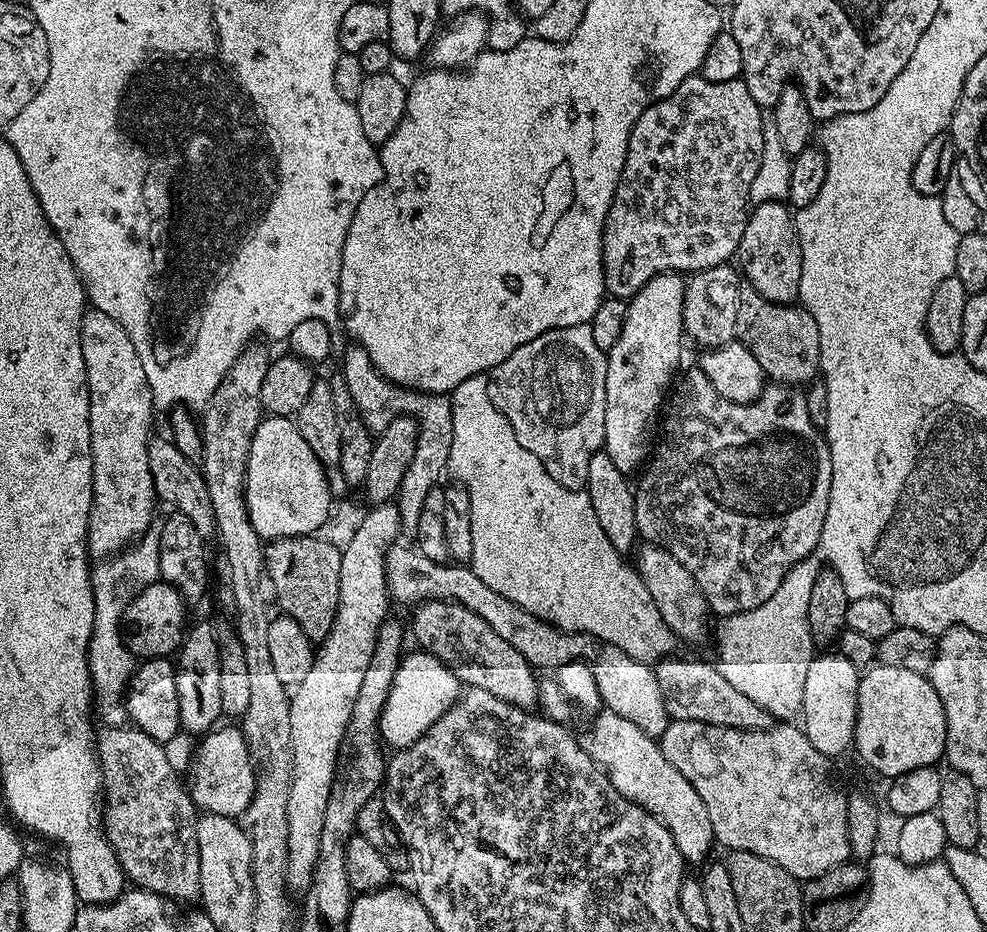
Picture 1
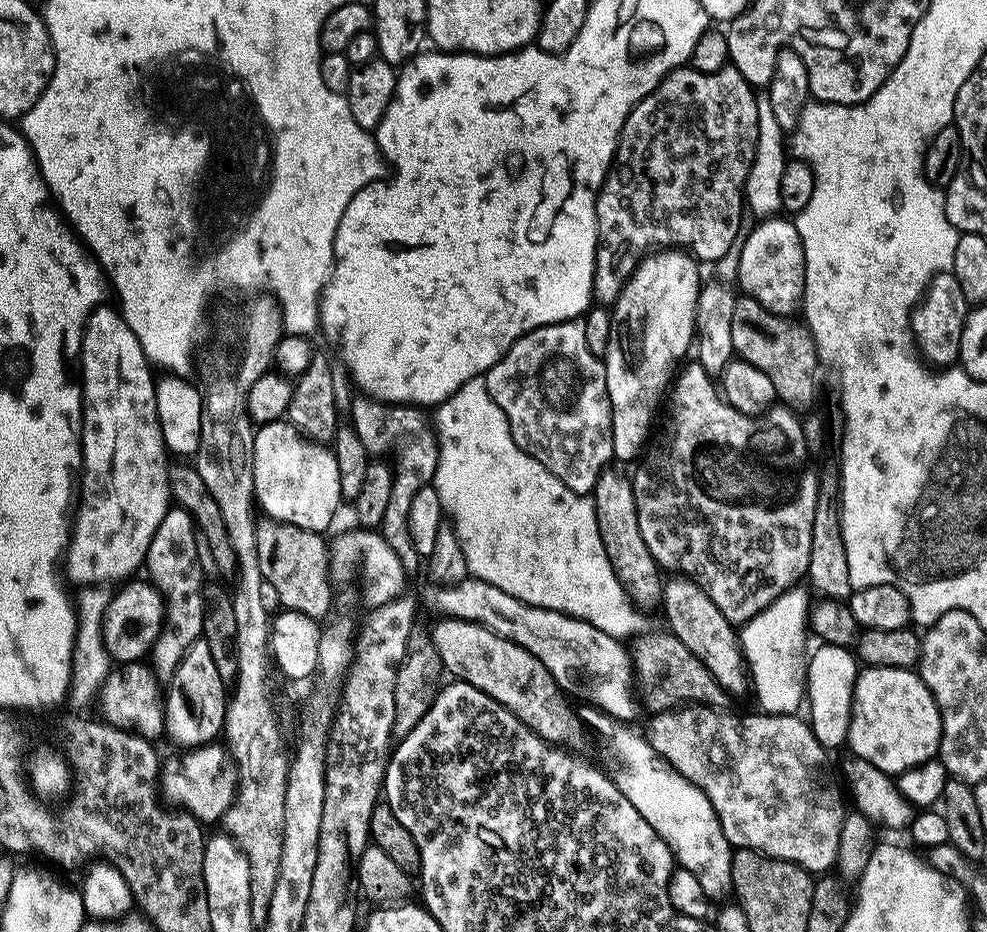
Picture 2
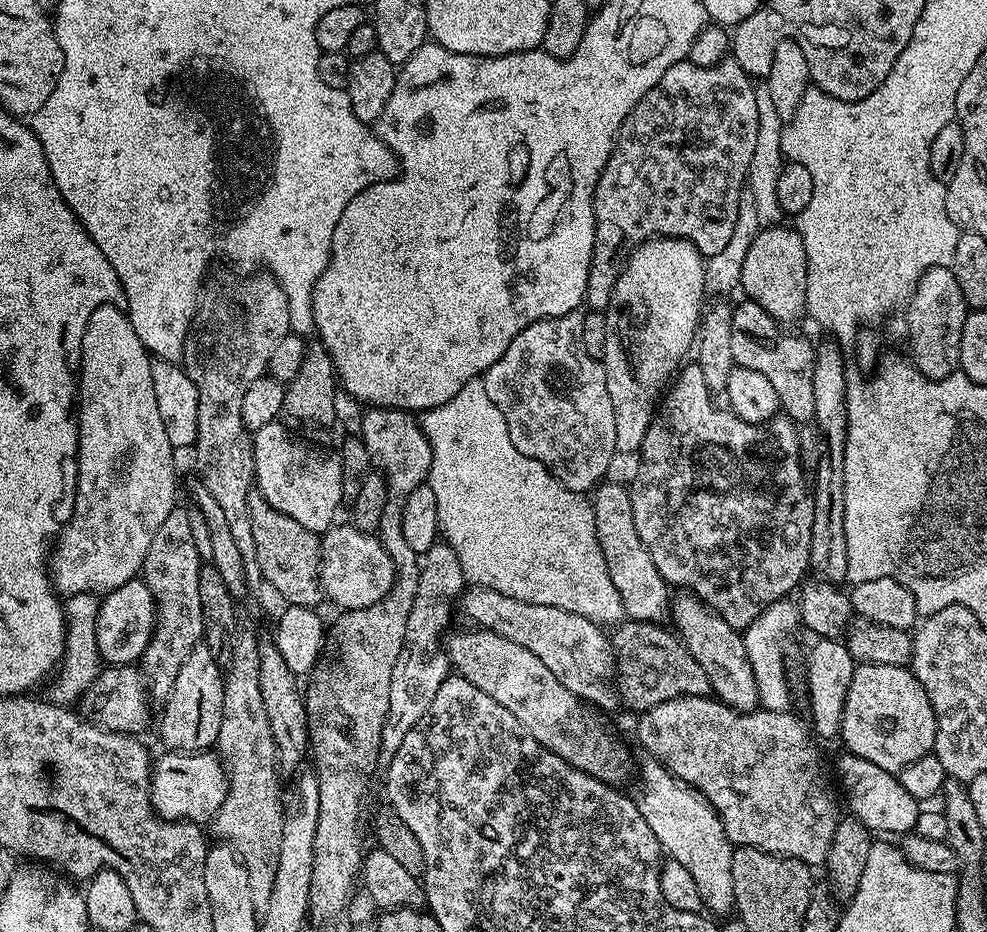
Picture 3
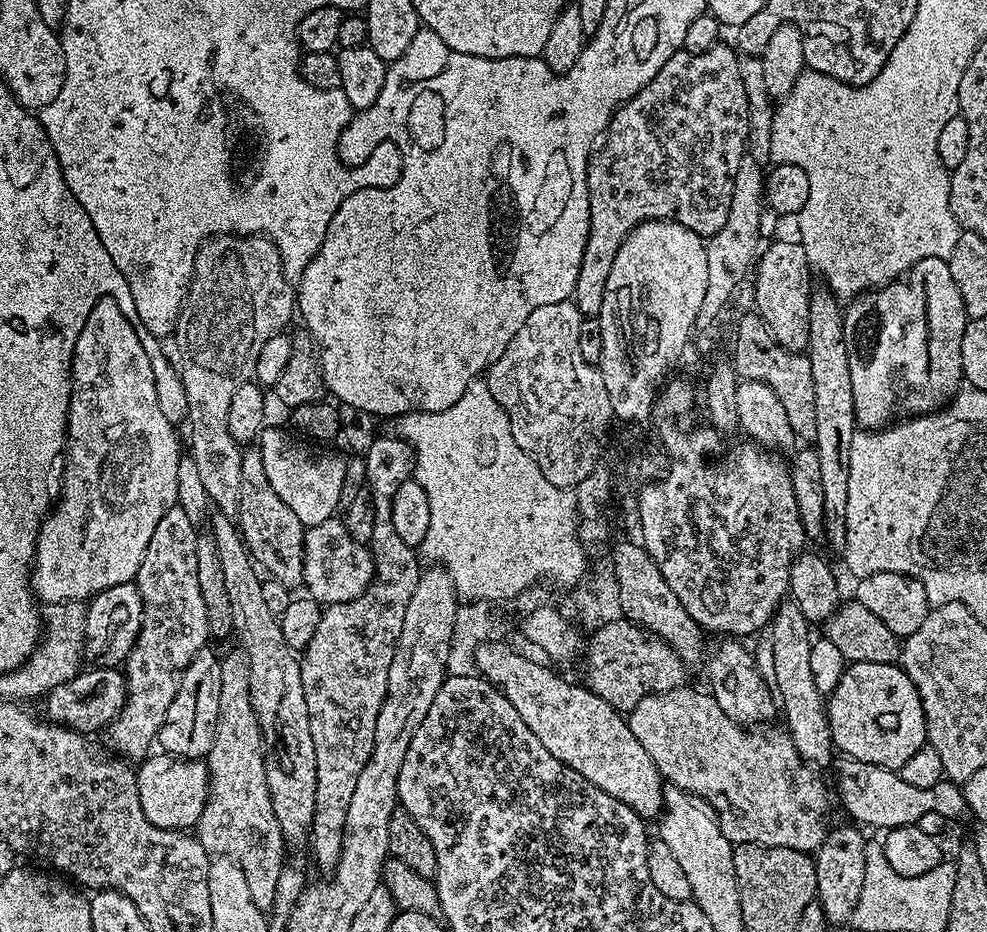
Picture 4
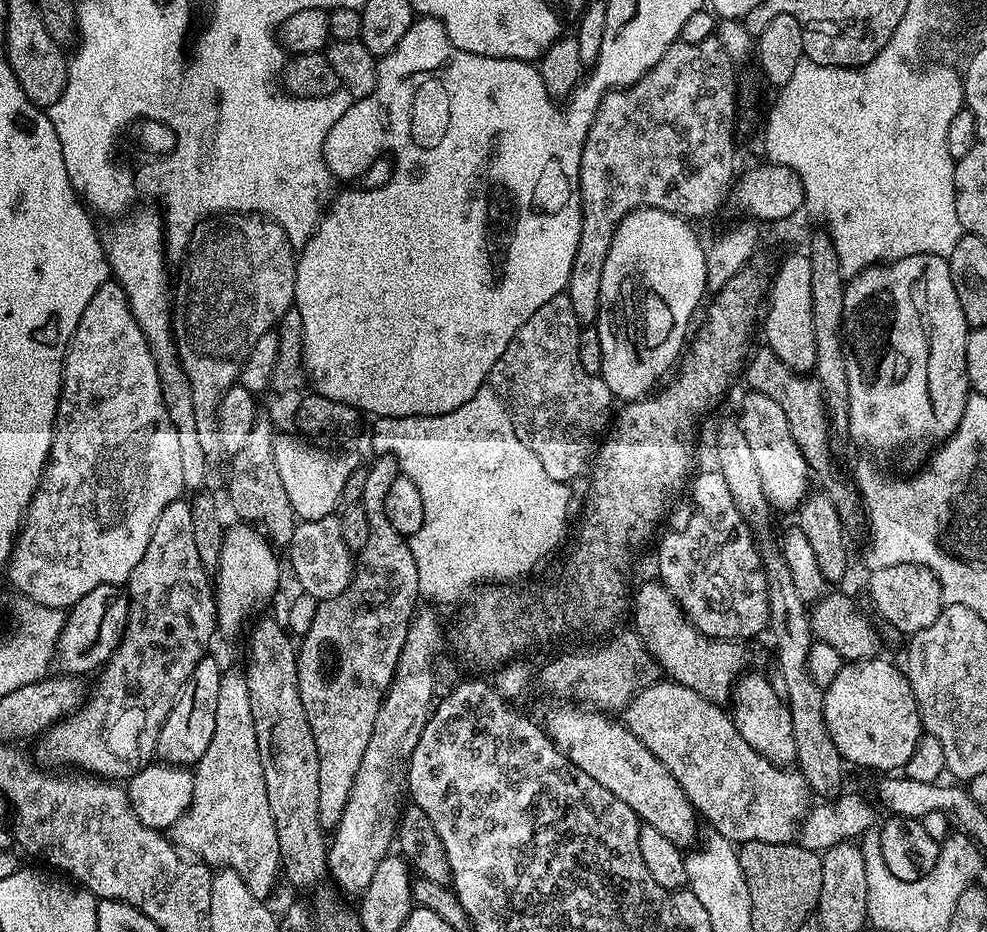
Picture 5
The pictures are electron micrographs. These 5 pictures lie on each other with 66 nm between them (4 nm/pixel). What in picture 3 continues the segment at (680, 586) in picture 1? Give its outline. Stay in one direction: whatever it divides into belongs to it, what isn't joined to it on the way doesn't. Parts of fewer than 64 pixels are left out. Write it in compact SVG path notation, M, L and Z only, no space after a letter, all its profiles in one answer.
M687 590L671 597L670 610L671 623L676 623L675 631L683 640L686 650L690 650L694 662L706 670L715 699L741 714L757 711L761 707L758 682L748 661L743 635Z

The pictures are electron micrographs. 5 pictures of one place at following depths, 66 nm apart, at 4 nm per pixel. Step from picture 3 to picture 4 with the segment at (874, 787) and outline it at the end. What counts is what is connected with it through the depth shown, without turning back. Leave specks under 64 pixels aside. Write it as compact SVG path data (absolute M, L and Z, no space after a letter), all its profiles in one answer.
M852 757L839 759L834 766L835 772L840 800L845 810L861 825L887 830L917 825L923 815L930 813L942 815L946 822L969 815L964 791L955 781L943 779L934 786L916 787L903 781L893 769L874 766Z

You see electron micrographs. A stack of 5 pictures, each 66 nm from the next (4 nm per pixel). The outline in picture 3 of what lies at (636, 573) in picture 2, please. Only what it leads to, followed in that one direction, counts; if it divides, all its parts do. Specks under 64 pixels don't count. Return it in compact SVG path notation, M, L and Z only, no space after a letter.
M601 483L595 489L592 513L610 582L614 582L620 592L624 615L629 621L660 624L670 616L670 585L664 581L662 574L658 574L658 566L654 566L650 550L646 550L646 546L642 546L642 538L638 538L629 489L625 485L623 488L620 484L608 483Z

